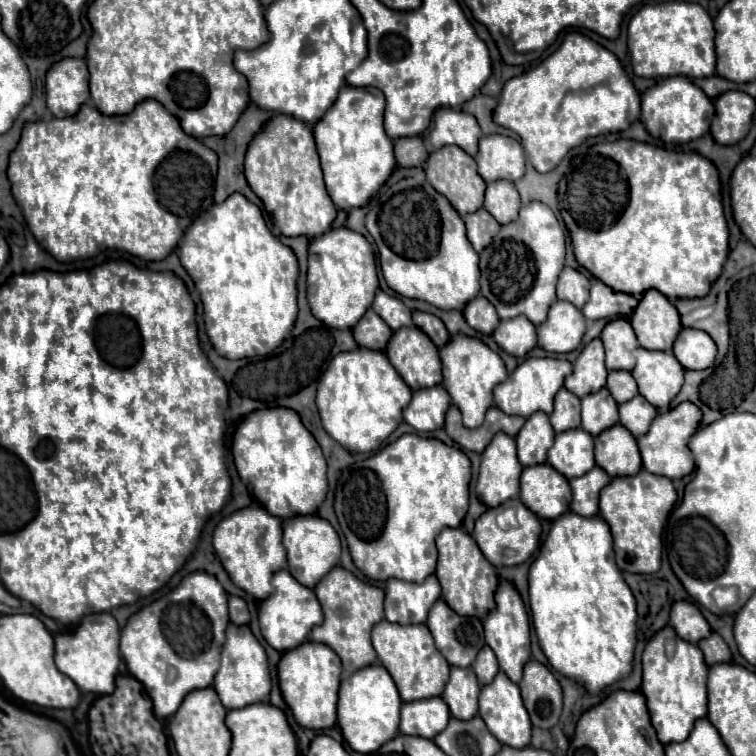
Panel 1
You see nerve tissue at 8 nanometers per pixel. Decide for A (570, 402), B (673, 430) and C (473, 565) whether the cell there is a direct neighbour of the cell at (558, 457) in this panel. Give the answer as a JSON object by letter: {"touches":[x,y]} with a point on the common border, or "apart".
{"A":{"touches":[567,430]},"B":"apart","C":"apart"}

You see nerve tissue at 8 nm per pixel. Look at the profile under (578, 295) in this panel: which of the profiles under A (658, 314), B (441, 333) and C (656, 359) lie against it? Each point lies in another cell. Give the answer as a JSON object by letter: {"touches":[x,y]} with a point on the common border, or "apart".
{"A":"apart","B":"apart","C":"apart"}

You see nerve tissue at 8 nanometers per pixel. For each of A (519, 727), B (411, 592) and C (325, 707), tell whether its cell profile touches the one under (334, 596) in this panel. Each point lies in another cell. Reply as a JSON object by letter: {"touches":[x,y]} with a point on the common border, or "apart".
{"A":"apart","B":{"touches":[383,604]},"C":{"touches":[333,651]}}

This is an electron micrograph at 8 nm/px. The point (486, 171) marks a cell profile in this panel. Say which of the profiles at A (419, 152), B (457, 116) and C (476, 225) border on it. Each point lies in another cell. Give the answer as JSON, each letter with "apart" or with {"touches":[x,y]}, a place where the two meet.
{"A":"apart","B":{"touches":[478,146]},"C":"apart"}

